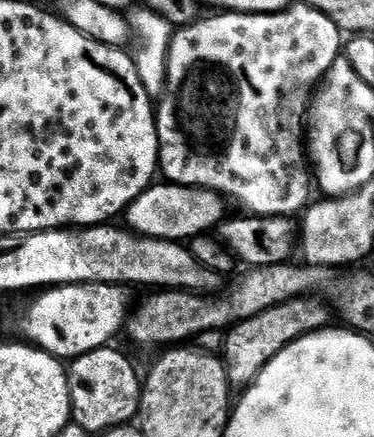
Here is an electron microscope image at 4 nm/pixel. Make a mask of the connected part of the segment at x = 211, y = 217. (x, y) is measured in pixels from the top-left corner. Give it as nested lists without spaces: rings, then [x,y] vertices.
[[[162,185],[148,186],[142,196],[127,207],[126,225],[134,233],[145,238],[186,243],[199,235],[214,231],[228,217],[229,211],[226,206],[228,203],[224,195],[217,194],[214,190],[200,190],[197,186]]]

